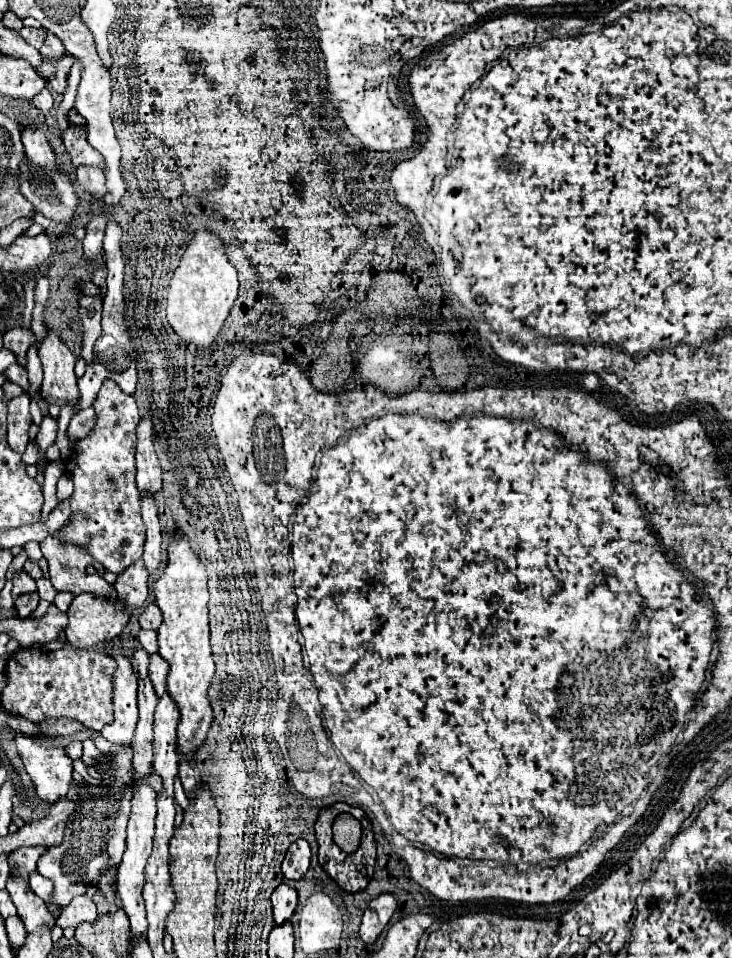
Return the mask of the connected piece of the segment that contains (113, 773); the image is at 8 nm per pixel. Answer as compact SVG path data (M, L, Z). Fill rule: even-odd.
M84 741L82 761L86 767L98 769L100 781L102 781L100 785L106 787L108 793L102 793L102 795L82 793L66 825L64 841L56 847L46 847L46 851L38 859L38 873L42 877L48 877L54 883L54 893L50 901L46 901L48 911L52 913L54 919L58 919L60 909L66 907L76 895L84 895L88 887L96 885L100 875L110 867L110 863L118 865L126 849L126 823L130 817L132 791L124 787L134 783L130 747L124 745L118 753L102 753L96 749L92 741Z

